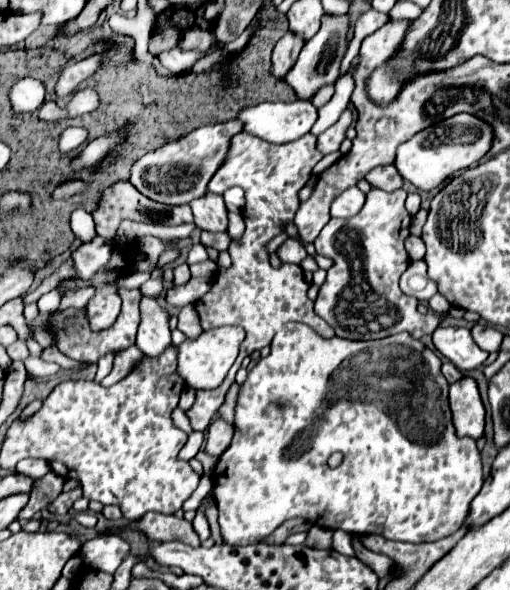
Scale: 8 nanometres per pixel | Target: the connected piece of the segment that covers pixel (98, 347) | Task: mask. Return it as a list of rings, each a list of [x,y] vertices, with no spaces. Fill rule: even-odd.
[[[120,288],[118,290],[120,298],[122,298],[122,310],[114,322],[114,326],[106,328],[106,330],[90,330],[90,324],[86,320],[80,322],[72,322],[72,308],[66,310],[56,310],[48,316],[48,330],[56,336],[56,348],[66,354],[68,358],[74,360],[88,360],[88,362],[98,362],[102,356],[116,352],[120,348],[128,348],[136,342],[136,330],[140,326],[140,292],[138,290],[126,290]]]

